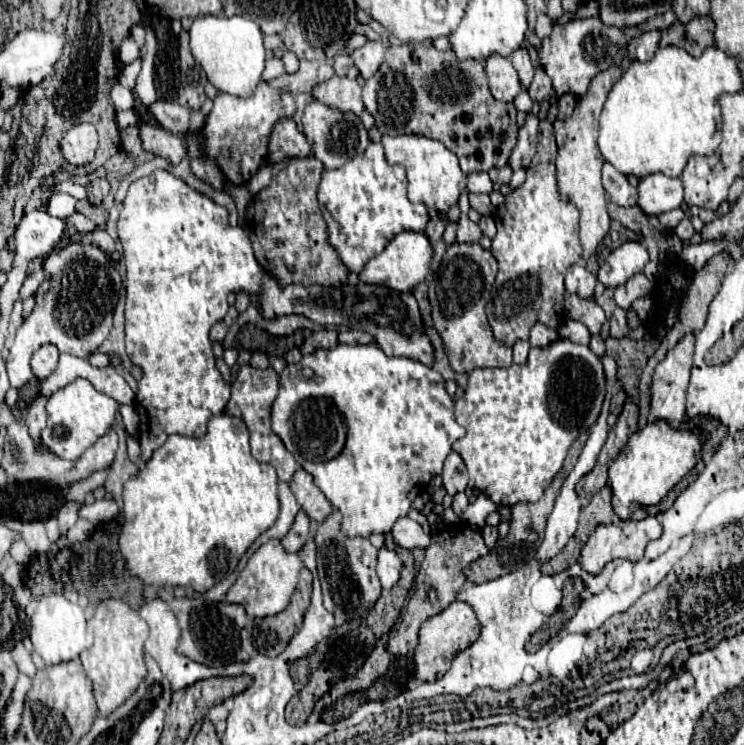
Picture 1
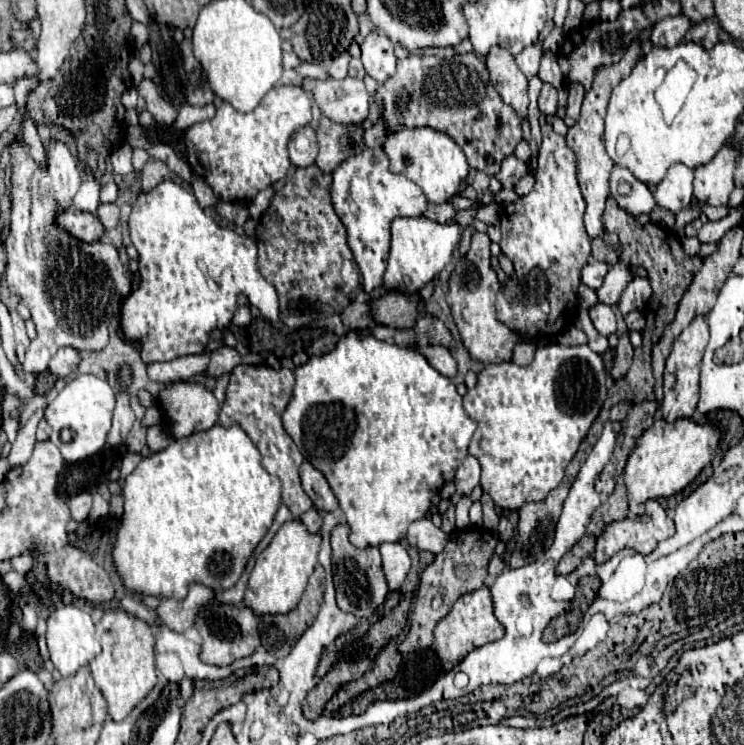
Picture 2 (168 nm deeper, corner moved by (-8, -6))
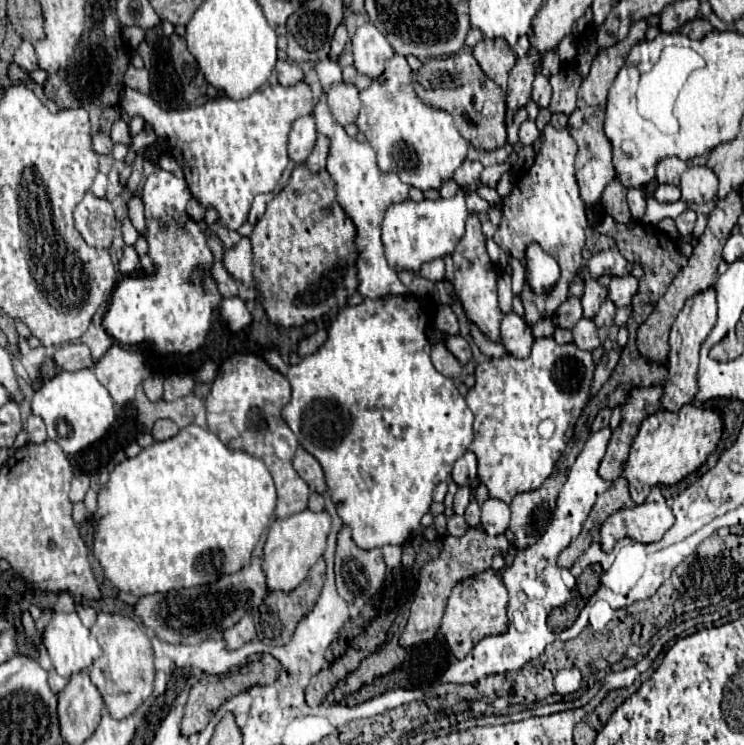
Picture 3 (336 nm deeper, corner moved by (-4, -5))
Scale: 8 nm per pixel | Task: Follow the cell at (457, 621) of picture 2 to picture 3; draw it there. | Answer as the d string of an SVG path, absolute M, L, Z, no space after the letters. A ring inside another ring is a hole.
M487 569L475 577L469 577L455 585L449 595L445 615L441 619L441 633L451 649L451 653L461 659L465 657L483 637L501 635L507 629L507 589L493 569Z

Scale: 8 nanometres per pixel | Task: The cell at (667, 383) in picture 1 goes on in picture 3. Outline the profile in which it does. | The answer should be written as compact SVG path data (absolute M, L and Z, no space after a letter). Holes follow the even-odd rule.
M707 289L703 293L697 293L695 297L691 297L685 307L681 309L681 313L677 315L677 321L673 323L671 329L671 337L669 337L669 357L667 357L667 381L663 387L663 397L661 397L661 405L667 411L677 413L683 405L691 403L695 393L697 393L697 363L699 363L699 349L701 343L705 341L705 337L709 335L709 331L713 329L717 321L717 303L715 303L715 289Z

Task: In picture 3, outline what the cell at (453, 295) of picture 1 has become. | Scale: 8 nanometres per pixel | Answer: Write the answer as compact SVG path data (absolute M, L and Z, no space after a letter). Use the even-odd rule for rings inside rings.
M469 215L467 219L467 231L457 243L457 249L453 253L455 261L455 279L453 287L455 293L463 305L463 311L471 323L479 327L479 331L489 339L489 341L499 341L499 325L503 319L503 313L497 303L497 269L491 263L487 251L485 251L485 237L481 233L481 223L477 215Z

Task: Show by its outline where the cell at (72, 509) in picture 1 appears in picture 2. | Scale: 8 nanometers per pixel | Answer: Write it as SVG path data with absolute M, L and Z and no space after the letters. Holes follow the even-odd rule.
M79 492L69 500L69 508L71 508L71 516L77 522L87 520L89 512L91 512L91 492Z

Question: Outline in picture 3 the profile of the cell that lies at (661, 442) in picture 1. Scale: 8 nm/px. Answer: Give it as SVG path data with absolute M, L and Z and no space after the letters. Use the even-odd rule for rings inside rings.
M693 405L681 407L677 413L657 411L649 415L633 439L629 459L625 463L625 479L629 483L631 499L641 505L655 485L675 485L689 473L697 471L705 459L715 451L723 433L721 417L707 409L697 409Z

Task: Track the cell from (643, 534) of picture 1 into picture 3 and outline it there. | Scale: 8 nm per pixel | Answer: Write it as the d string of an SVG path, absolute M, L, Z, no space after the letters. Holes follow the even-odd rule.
M655 487L645 503L633 509L621 509L601 525L601 549L611 553L613 545L623 537L631 537L645 545L657 543L673 523L675 517L667 507L659 487Z

